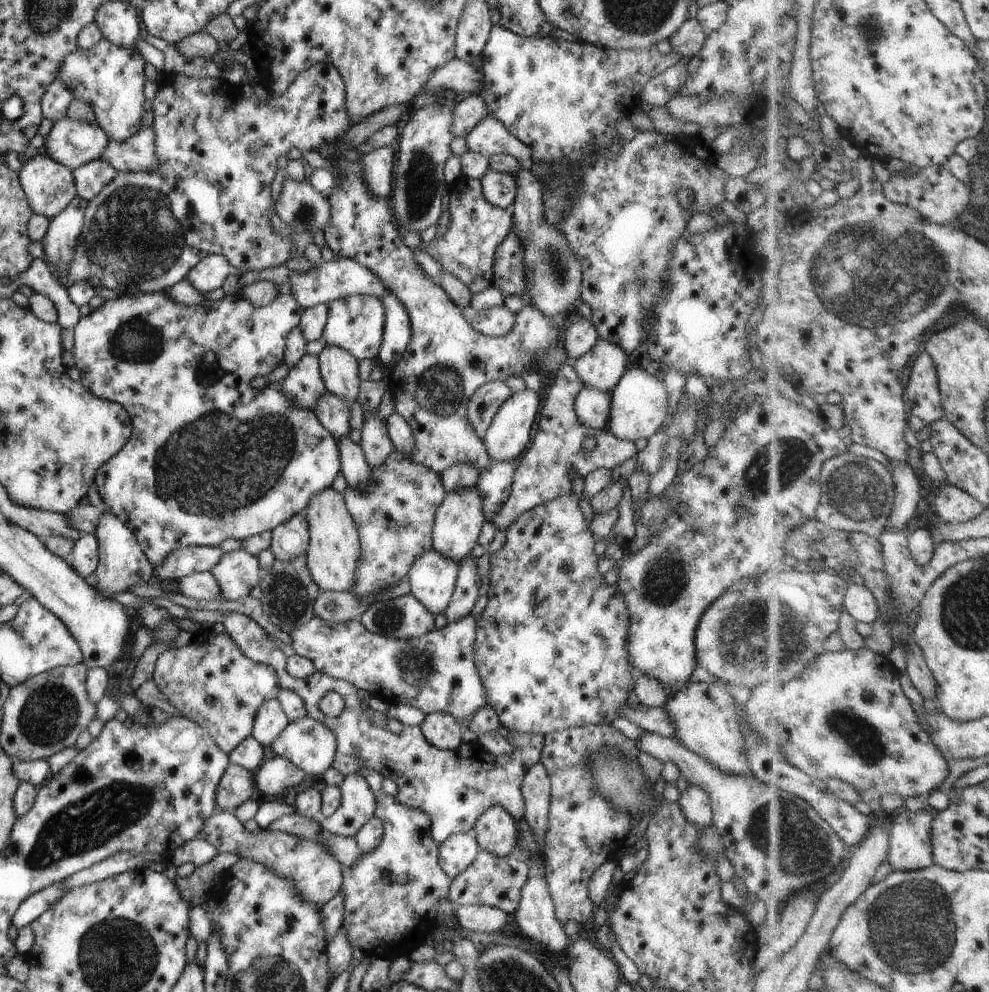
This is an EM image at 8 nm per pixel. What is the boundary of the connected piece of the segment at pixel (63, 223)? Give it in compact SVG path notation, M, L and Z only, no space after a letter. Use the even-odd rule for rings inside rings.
M73 196L71 202L50 221L45 236L40 240L42 260L53 277L61 277L68 271L74 248L81 234L87 201Z

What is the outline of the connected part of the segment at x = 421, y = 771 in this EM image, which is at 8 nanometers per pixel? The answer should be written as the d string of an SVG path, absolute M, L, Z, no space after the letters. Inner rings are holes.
M190 610L188 618L202 624L204 627L209 627L212 624L221 623L225 634L231 637L231 640L242 650L242 653L257 664L269 665L275 671L278 688L294 692L304 702L307 716L321 721L329 730L332 730L336 738L336 751L334 754L331 767L335 768L343 776L350 775L360 768L367 767L368 769L380 772L383 777L391 778L397 785L397 792L392 796L400 805L420 810L428 814L430 820L430 835L431 838L440 845L451 833L471 832L471 828L477 817L489 807L499 805L503 807L513 818L516 823L524 816L524 800L521 794L522 778L527 769L533 766L540 757L540 750L544 741L544 735L537 733L521 733L509 731L506 734L505 740L512 742L515 750L507 754L494 755L488 750L485 750L478 741L472 741L471 744L465 744L462 741L459 748L453 750L441 750L431 746L423 736L420 725L411 725L404 727L388 727L373 726L364 710L361 710L359 704L359 692L356 686L350 682L334 679L333 677L321 674L321 672L313 671L307 678L296 679L287 674L284 669L285 659L283 652L264 634L263 629L259 627L255 621L242 613L234 611L208 611L208 610ZM327 692L337 692L344 701L344 707L339 715L328 717L319 711L317 700Z

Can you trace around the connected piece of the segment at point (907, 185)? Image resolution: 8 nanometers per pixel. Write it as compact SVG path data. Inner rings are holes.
M930 166L916 175L893 175L891 180L882 183L885 196L894 203L912 206L918 210L925 220L940 225L955 222L967 208L972 206L972 188L964 184L957 176L953 176L946 166Z

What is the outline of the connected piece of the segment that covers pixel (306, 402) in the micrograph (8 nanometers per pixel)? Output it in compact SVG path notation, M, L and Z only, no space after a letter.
M305 353L284 376L282 391L284 397L296 407L313 410L315 401L326 390L318 367L316 355Z

